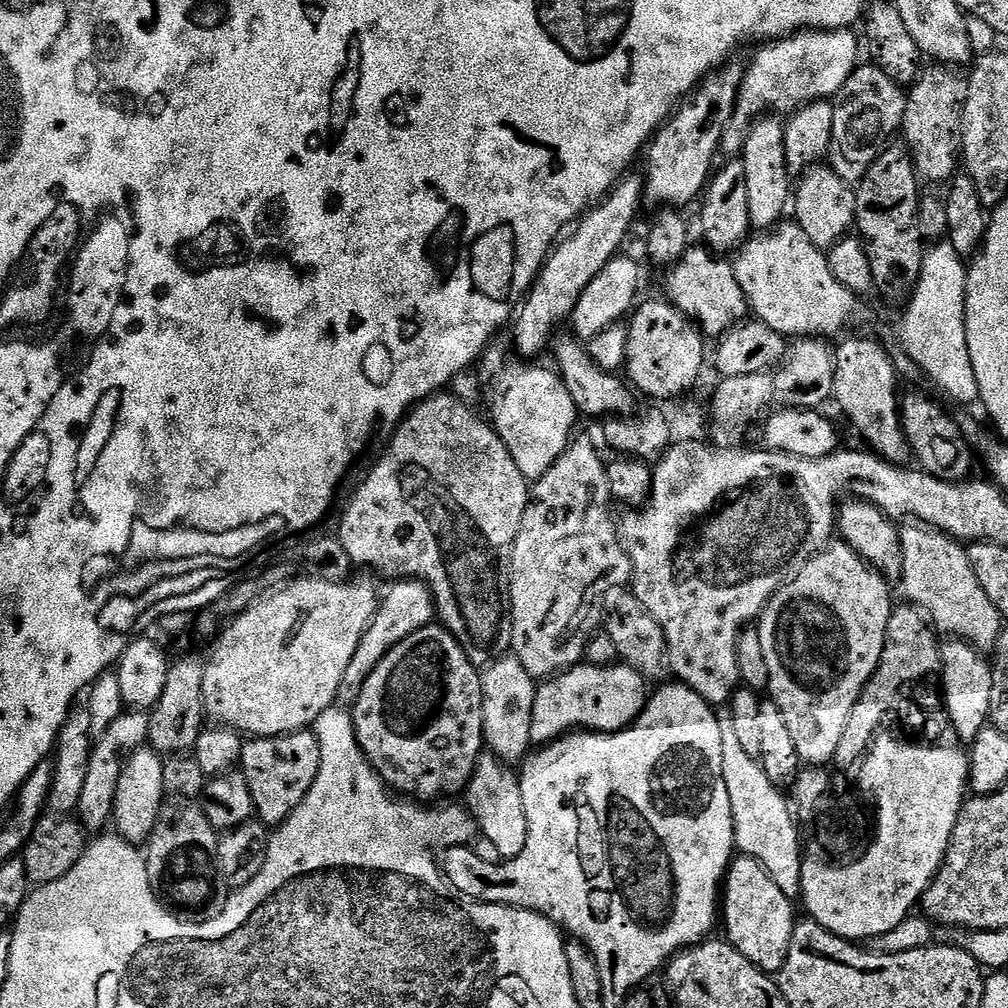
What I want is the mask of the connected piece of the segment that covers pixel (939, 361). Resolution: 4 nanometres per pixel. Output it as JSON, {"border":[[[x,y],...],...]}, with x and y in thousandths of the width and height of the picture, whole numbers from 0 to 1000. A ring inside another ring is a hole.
{"border":[[[926,241],[917,251],[913,275],[893,317],[896,348],[918,374],[922,373],[942,396],[952,401],[966,401],[972,395],[970,375],[966,375],[966,363],[958,343],[956,297],[959,279],[957,255],[952,254],[942,241]]]}

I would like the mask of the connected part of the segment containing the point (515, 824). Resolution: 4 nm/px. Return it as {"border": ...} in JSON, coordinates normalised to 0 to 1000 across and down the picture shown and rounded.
{"border":[[[477,748],[462,783],[462,802],[472,814],[475,828],[488,836],[490,844],[500,853],[508,853],[522,839],[522,800],[518,796],[516,771],[493,750]]]}

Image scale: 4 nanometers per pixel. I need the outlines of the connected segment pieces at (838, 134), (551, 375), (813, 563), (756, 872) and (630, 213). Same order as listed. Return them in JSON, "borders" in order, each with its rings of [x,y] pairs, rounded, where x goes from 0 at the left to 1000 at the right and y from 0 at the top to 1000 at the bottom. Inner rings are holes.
{"borders":[[[[864,62],[854,63],[839,77],[839,85],[827,97],[827,129],[819,156],[820,162],[835,177],[835,181],[846,185],[867,165],[867,161],[885,135],[894,130],[896,114],[899,113],[900,94],[898,88],[887,82],[884,77]]],[[[485,343],[481,345],[474,358],[476,373],[484,384],[480,395],[484,401],[486,420],[499,440],[510,454],[511,461],[517,466],[520,474],[526,478],[537,475],[547,461],[559,450],[566,439],[569,428],[567,425],[574,414],[574,408],[565,393],[556,373],[547,365],[531,365],[531,360],[521,359],[519,356],[507,357],[500,345]]],[[[828,538],[822,542],[818,548],[811,550],[807,556],[802,556],[798,560],[798,564],[791,571],[787,570],[781,579],[767,589],[764,597],[759,601],[758,606],[752,612],[752,622],[756,633],[756,646],[760,649],[760,661],[764,665],[764,677],[762,687],[764,692],[776,704],[776,712],[780,712],[780,721],[784,724],[784,733],[792,743],[792,752],[802,760],[817,760],[813,758],[826,757],[829,754],[831,736],[835,736],[835,727],[839,724],[839,716],[843,716],[843,704],[851,696],[855,685],[863,677],[863,673],[868,671],[869,662],[875,653],[875,645],[879,637],[879,621],[883,617],[883,609],[887,602],[885,587],[882,576],[878,575],[872,567],[866,567],[861,559],[851,551],[845,544],[836,538]]],[[[731,848],[723,857],[722,866],[716,878],[716,892],[714,896],[714,911],[716,921],[720,923],[721,936],[726,937],[733,945],[747,958],[757,962],[762,967],[772,966],[779,957],[780,946],[783,945],[784,931],[790,918],[788,901],[785,890],[777,887],[764,871],[762,864],[746,849]]],[[[620,174],[598,198],[584,206],[566,227],[567,234],[561,233],[545,250],[511,314],[512,345],[517,349],[513,349],[517,354],[532,355],[528,353],[534,352],[540,344],[545,344],[552,321],[559,317],[561,320],[566,314],[569,304],[573,304],[577,288],[581,288],[581,284],[585,284],[585,280],[589,280],[593,274],[593,268],[597,268],[597,264],[604,262],[618,247],[615,245],[619,242],[619,236],[639,195],[639,179],[627,174]]]]}

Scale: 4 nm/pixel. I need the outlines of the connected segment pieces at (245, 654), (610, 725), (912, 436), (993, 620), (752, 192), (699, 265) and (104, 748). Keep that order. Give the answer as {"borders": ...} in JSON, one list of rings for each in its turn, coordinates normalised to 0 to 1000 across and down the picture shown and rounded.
{"borders":[[[[301,573],[302,575],[291,574],[281,581],[275,582],[270,587],[271,591],[266,591],[262,596],[251,598],[249,601],[238,607],[233,612],[231,619],[217,628],[218,636],[214,639],[214,644],[210,647],[210,652],[205,652],[202,661],[202,672],[200,673],[200,688],[202,689],[202,705],[207,711],[210,710],[215,719],[225,720],[234,723],[235,726],[246,732],[257,732],[260,730],[287,730],[290,726],[300,726],[311,721],[316,709],[334,697],[336,681],[339,678],[340,669],[347,660],[347,655],[359,635],[362,625],[367,621],[372,612],[375,600],[375,588],[369,579],[364,579],[361,575],[346,574],[344,578],[313,575]]],[[[576,657],[570,663],[541,674],[532,684],[530,692],[530,708],[526,716],[526,732],[529,739],[543,740],[557,730],[564,729],[572,724],[586,724],[588,726],[615,726],[624,721],[639,704],[643,696],[645,683],[642,683],[641,673],[624,659],[610,657],[598,663],[595,659]]],[[[915,391],[898,392],[894,398],[894,417],[902,445],[916,467],[944,479],[951,479],[963,471],[962,442],[953,431],[949,416],[944,415],[931,400]]],[[[907,522],[893,524],[893,537],[897,547],[897,570],[895,580],[900,598],[910,602],[921,612],[930,628],[940,633],[956,635],[973,648],[987,644],[994,612],[992,606],[978,593],[970,569],[962,562],[959,543],[937,528],[925,523]]],[[[762,113],[746,120],[739,133],[736,158],[740,165],[740,204],[744,208],[744,220],[750,228],[765,228],[775,221],[778,205],[784,202],[784,183],[782,187],[782,162],[780,161],[780,145],[778,144],[778,123],[769,114]]],[[[684,245],[662,267],[663,275],[659,278],[658,293],[677,313],[688,318],[699,334],[713,335],[735,320],[743,313],[744,307],[736,292],[736,284],[732,284],[732,276],[728,276],[725,261],[707,252],[701,245],[693,245]]],[[[125,704],[121,709],[117,712],[113,712],[113,717],[109,720],[109,724],[105,724],[105,728],[101,728],[101,732],[99,734],[94,735],[91,739],[91,747],[89,748],[89,764],[85,764],[85,780],[81,780],[81,792],[79,793],[79,801],[77,803],[78,813],[81,814],[84,822],[88,826],[95,825],[98,826],[100,823],[98,821],[108,820],[109,814],[111,813],[111,805],[113,804],[113,798],[115,796],[115,789],[117,788],[117,776],[119,769],[121,768],[121,764],[123,763],[123,758],[128,752],[136,746],[138,742],[144,741],[147,738],[147,725],[149,724],[149,709],[146,705],[143,704]]]]}

